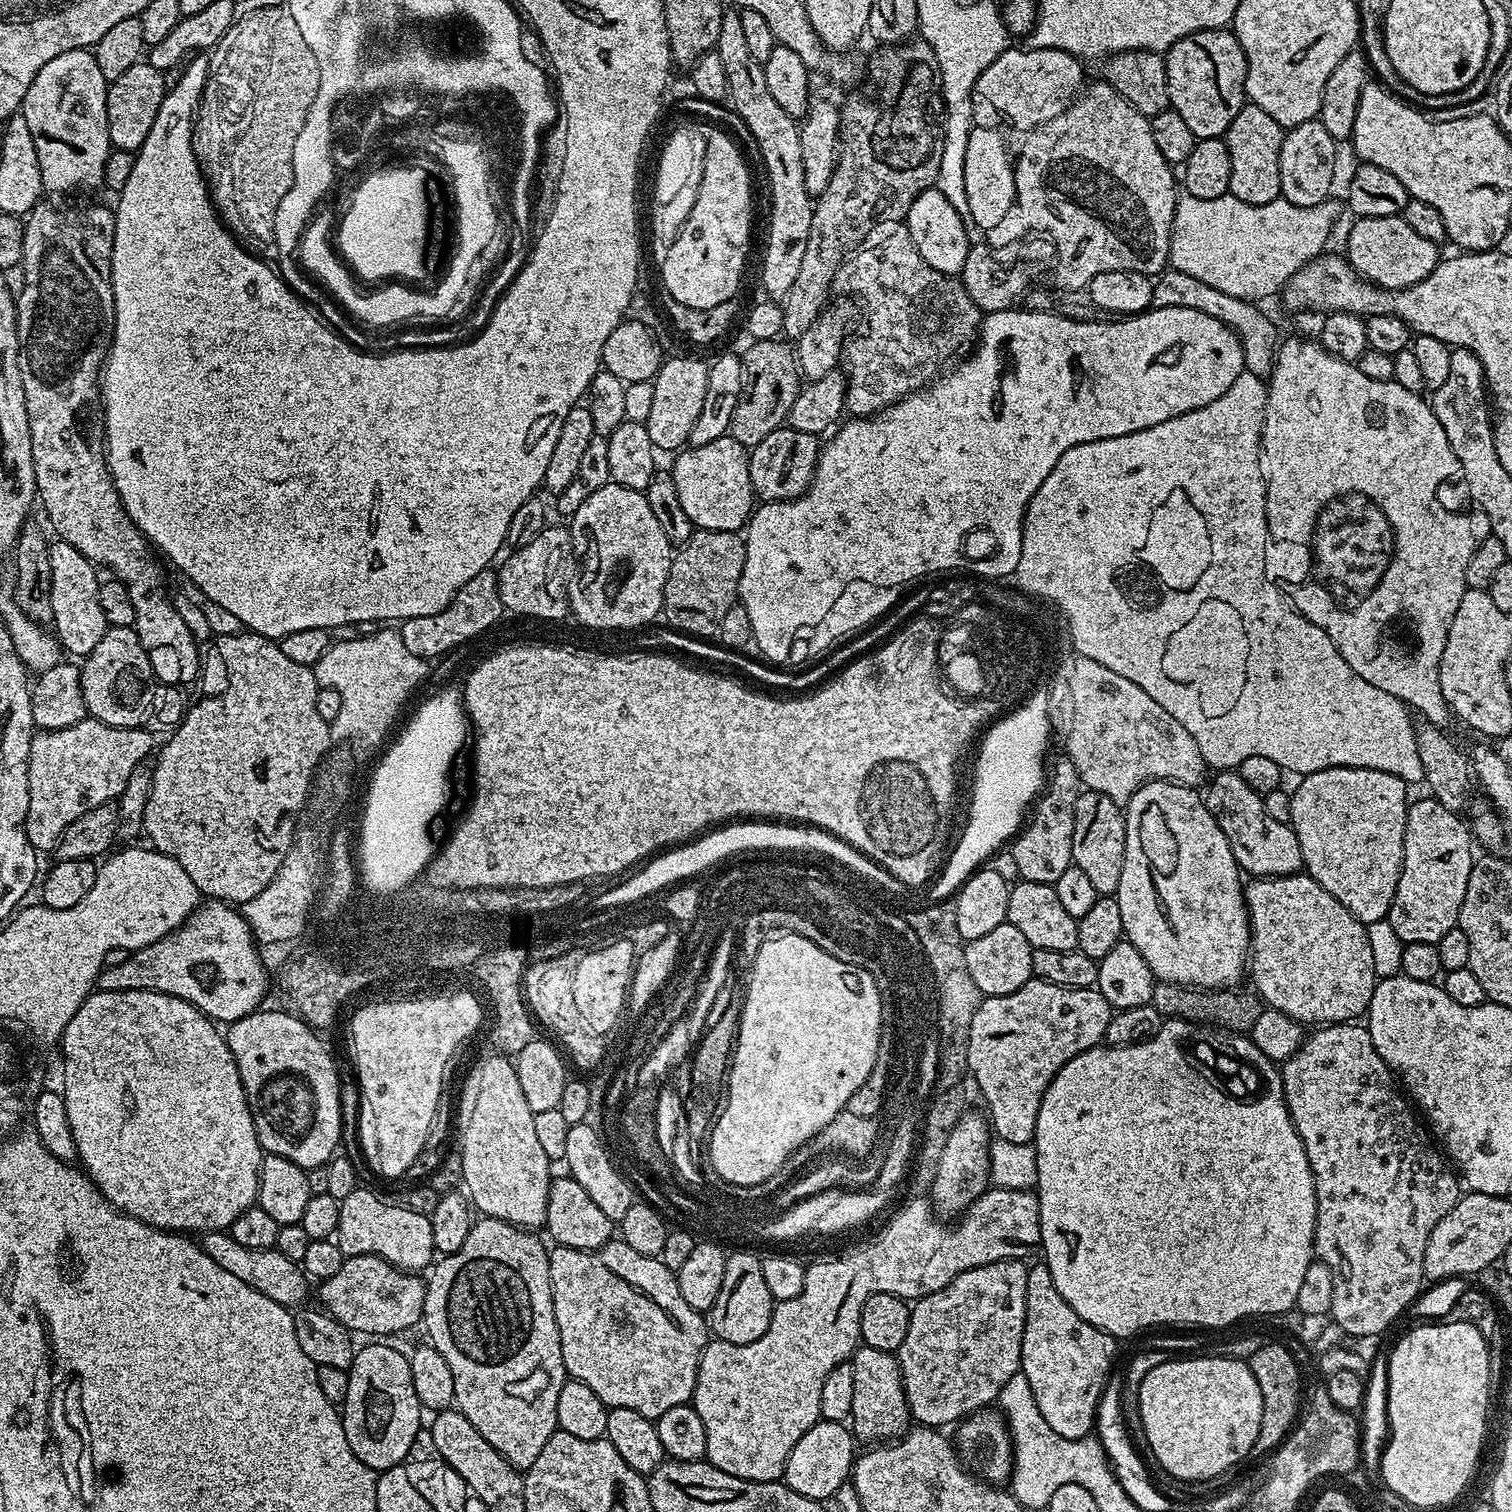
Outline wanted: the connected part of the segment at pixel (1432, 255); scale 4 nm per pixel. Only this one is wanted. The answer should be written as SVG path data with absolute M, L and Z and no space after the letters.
M1403 215L1361 216L1356 225L1348 232L1348 252L1346 259L1349 266L1363 280L1377 284L1380 288L1409 288L1434 271L1442 259L1441 249L1434 242L1426 242L1404 221Z

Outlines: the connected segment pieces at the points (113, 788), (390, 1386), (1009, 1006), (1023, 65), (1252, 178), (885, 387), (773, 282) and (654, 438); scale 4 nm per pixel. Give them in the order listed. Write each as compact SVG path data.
M91 718L82 719L77 724L71 724L62 730L53 732L40 730L33 735L28 759L30 806L24 829L26 838L37 853L51 853L62 838L62 830L66 830L66 826L70 826L74 818L82 818L86 810L94 810L94 806L115 801L122 794L123 787L126 786L134 768L145 763L153 755L152 736L153 733L147 728L119 728Z
M368 1342L365 1348L357 1347L352 1366L348 1369L350 1390L346 1390L346 1398L342 1405L346 1442L350 1442L350 1450L354 1450L356 1457L377 1474L387 1468L403 1465L407 1461L410 1446L414 1446L414 1438L422 1430L420 1424L422 1409L418 1402L418 1394L414 1394L414 1378L408 1356L388 1344L391 1343Z
M1035 978L1014 994L981 999L970 1022L966 1065L988 1107L991 1131L999 1139L1015 1144L1035 1141L1038 1110L1050 1082L1068 1060L1104 1040L1113 1011L1096 988L1054 986Z
M1010 46L979 75L975 95L992 102L1008 102L1007 123L1022 128L1025 136L1035 126L1063 119L1096 91L1096 82L1088 80L1083 67L1077 57L1060 48Z
M1251 102L1245 103L1232 116L1226 133L1230 150L1230 195L1242 202L1269 204L1281 199L1278 162L1282 154L1285 129L1266 110Z
M897 228L900 229L890 233L884 244L876 244L873 248L861 247L861 252L853 260L851 257L841 264L836 272L835 291L853 292L860 296L864 312L868 315L868 329L864 336L857 340L849 339L842 353L842 372L846 377L844 407L852 418L873 416L875 412L897 404L911 397L919 388L931 384L951 356L959 357L973 347L982 323L981 310L974 306L970 294L966 294L963 279L934 270L918 252L907 228Z
M730 8L725 11L722 18L721 33L715 49L725 67L729 103L733 111L742 117L747 124L747 128L754 134L760 150L761 163L765 164L770 180L770 220L768 222L768 238L762 260L762 286L765 290L763 293L769 299L780 302L788 295L795 278L798 278L803 255L806 254L806 242L809 241L810 226L813 224L814 202L804 186L805 175L802 167L799 125L795 117L788 115L786 110L775 101L773 94L770 93L763 65L753 58L746 43L746 34L743 33L741 16L737 9Z
M672 356L669 360L667 357L661 363L659 370L656 371L656 378L652 381L654 399L647 423L653 449L661 453L664 451L676 454L688 444L690 430L694 430L694 421L702 412L707 377L708 364L696 356Z

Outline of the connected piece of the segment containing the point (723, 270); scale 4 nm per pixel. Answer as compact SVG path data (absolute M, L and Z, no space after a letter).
M713 131L707 133L706 166L702 170L702 186L698 186L698 198L694 202L694 210L690 210L690 218L682 226L674 246L670 246L670 250L659 261L660 280L664 283L665 288L663 291L678 302L682 302L682 306L709 308L710 306L718 306L718 302L726 302L737 295L735 292L740 288L740 275L744 272L744 259L748 256L748 239L752 236L752 176L748 173L748 168L750 168L749 161L745 160L738 150L738 146L734 146L734 142L730 142L730 138L726 138L726 134Z

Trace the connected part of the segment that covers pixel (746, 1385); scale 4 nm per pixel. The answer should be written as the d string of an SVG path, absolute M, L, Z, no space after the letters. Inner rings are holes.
M992 1186L989 1187L988 1191L983 1192L968 1207L968 1211L953 1223L956 1224L953 1228L947 1228L944 1225L947 1223L944 1222L940 1222L940 1225L936 1225L936 1223L938 1223L937 1217L934 1215L927 1199L912 1200L909 1204L902 1205L885 1222L884 1229L877 1234L876 1240L870 1241L865 1248L860 1248L857 1252L850 1253L849 1256L840 1256L837 1260L816 1260L813 1264L809 1263L806 1267L806 1286L802 1286L802 1294L798 1294L798 1298L779 1301L773 1307L770 1326L766 1330L766 1334L762 1334L762 1338L758 1338L758 1342L735 1344L734 1342L726 1342L725 1340L717 1340L715 1338L709 1339L708 1345L702 1350L702 1358L698 1366L696 1389L690 1401L698 1414L698 1418L702 1418L702 1426L706 1426L707 1463L713 1464L718 1470L722 1470L727 1476L733 1476L734 1478L753 1480L754 1482L779 1481L786 1470L786 1462L790 1458L790 1450L794 1450L794 1446L798 1446L798 1438L802 1438L802 1434L806 1434L806 1430L810 1430L814 1425L819 1424L822 1419L820 1414L820 1407L822 1406L822 1382L826 1382L826 1374L830 1374L830 1370L834 1370L834 1366L845 1363L861 1343L860 1311L862 1306L866 1306L868 1299L874 1294L894 1294L905 1302L915 1302L922 1296L941 1292L960 1272L965 1272L978 1266L993 1264L999 1260L1014 1260L1023 1257L1025 1255L1023 1252L1027 1248L1033 1247L1035 1249L1040 1242L1040 1200L1037 1198L1035 1191L1032 1190Z

